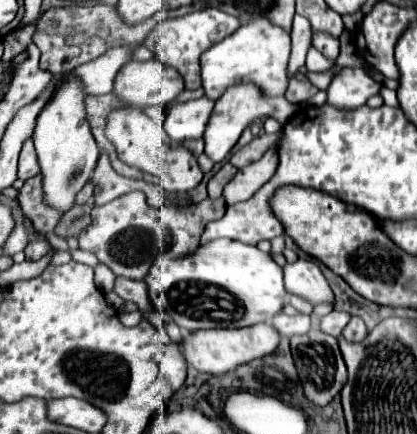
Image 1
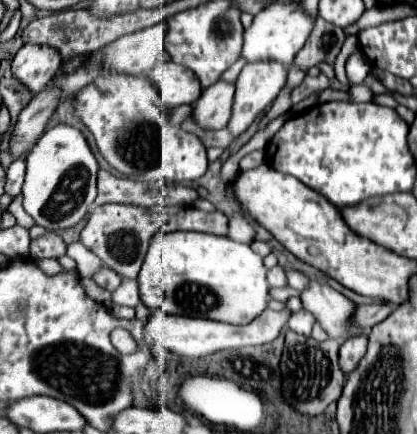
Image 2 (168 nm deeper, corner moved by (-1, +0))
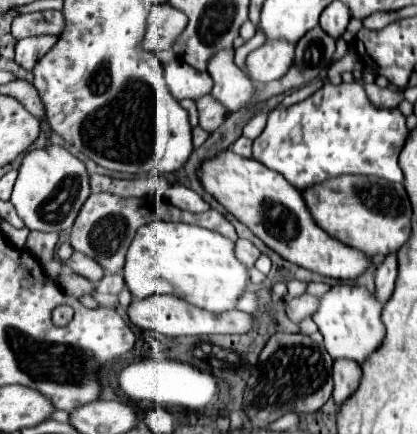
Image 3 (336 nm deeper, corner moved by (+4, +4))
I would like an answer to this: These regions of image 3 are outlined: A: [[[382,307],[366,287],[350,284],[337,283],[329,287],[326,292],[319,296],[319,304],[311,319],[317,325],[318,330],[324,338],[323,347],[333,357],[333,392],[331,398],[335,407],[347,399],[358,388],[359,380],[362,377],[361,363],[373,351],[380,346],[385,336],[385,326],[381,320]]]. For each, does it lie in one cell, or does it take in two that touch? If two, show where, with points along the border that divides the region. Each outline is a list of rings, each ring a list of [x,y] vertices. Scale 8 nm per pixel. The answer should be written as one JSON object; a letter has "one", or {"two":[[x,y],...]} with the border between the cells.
{"A":{"two":[[333,360],[339,357],[346,357],[352,358],[360,364]]}}

